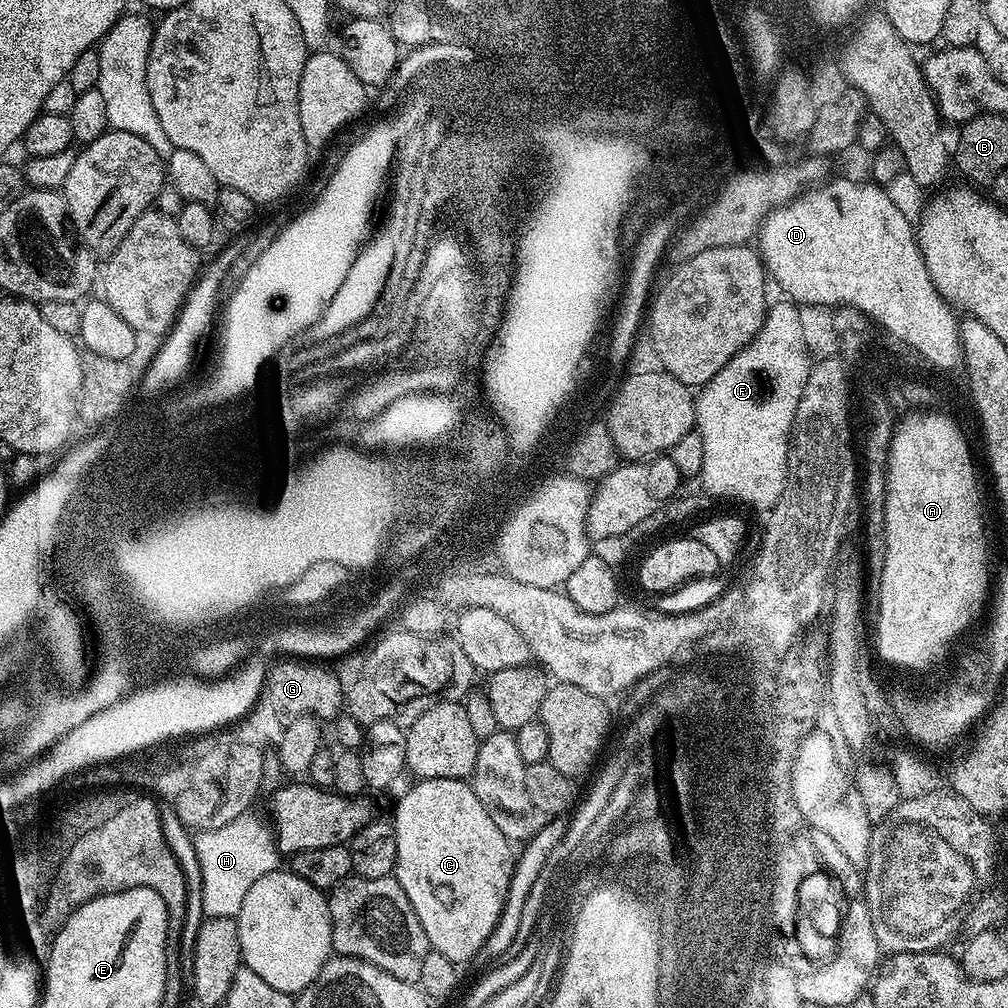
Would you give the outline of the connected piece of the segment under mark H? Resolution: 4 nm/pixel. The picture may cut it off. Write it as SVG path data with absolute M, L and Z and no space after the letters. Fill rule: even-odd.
M243 814L243 815L240 815L240 816L236 817L236 818L234 818L233 820L225 820L219 826L212 826L212 827L220 827L220 828L212 828L212 829L209 830L209 832L204 832L204 833L201 834L201 836L197 835L195 837L195 844L196 844L196 848L197 848L197 856L198 856L198 860L200 860L200 862L201 862L201 872L202 872L202 888L198 892L198 898L200 898L201 906L204 907L203 915L205 917L210 917L210 916L230 916L230 917L235 918L235 916L237 916L237 914L240 913L240 907L242 906L242 900L244 898L246 898L246 892L248 890L250 890L250 886L254 886L254 882L258 882L258 878L262 878L262 874L270 874L271 872L277 871L277 869L279 869L281 867L280 859L282 859L282 853L281 853L281 851L280 851L280 849L279 849L279 847L277 845L276 837L274 835L273 829L270 827L269 821L267 819L264 819L265 821L264 820L259 820L258 817L250 816L250 815L251 814Z

